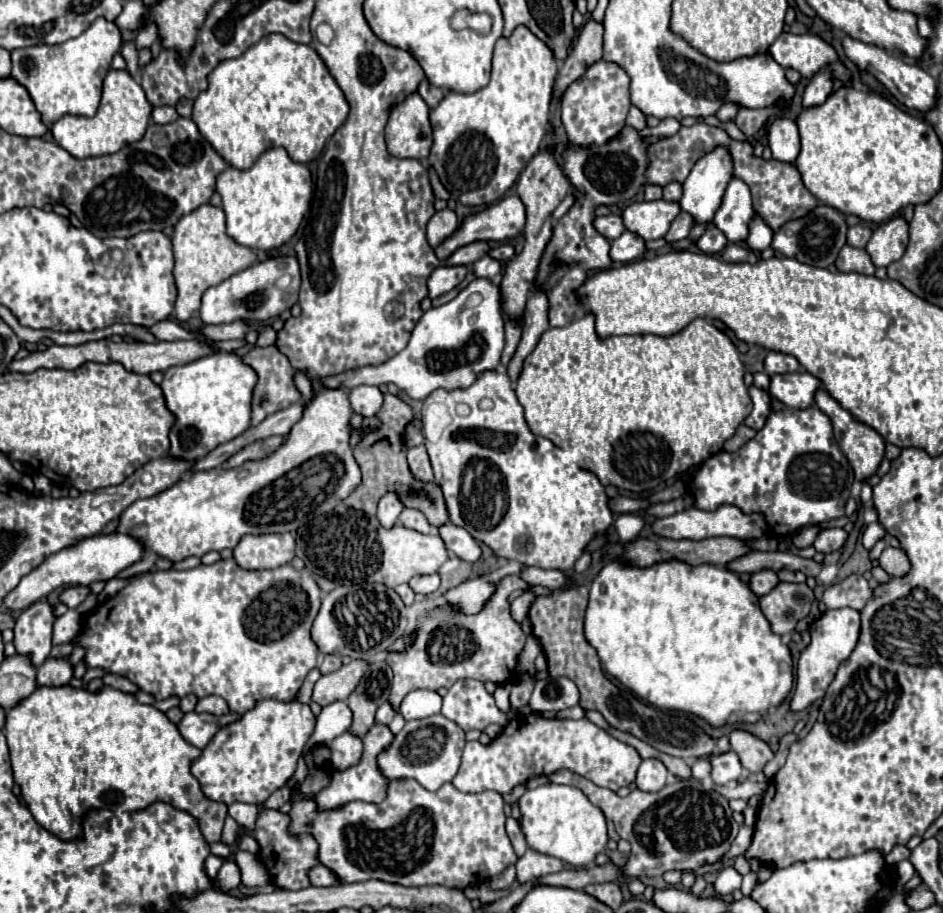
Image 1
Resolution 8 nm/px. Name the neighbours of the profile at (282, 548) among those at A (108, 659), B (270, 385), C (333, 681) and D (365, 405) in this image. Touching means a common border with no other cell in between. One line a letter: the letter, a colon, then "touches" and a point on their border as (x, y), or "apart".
A: touches (258, 569)
B: apart
C: apart
D: apart

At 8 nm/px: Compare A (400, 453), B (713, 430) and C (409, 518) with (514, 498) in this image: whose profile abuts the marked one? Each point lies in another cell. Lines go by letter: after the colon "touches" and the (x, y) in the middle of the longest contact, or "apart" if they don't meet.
A: touches (444, 499)
B: touches (528, 424)
C: apart

